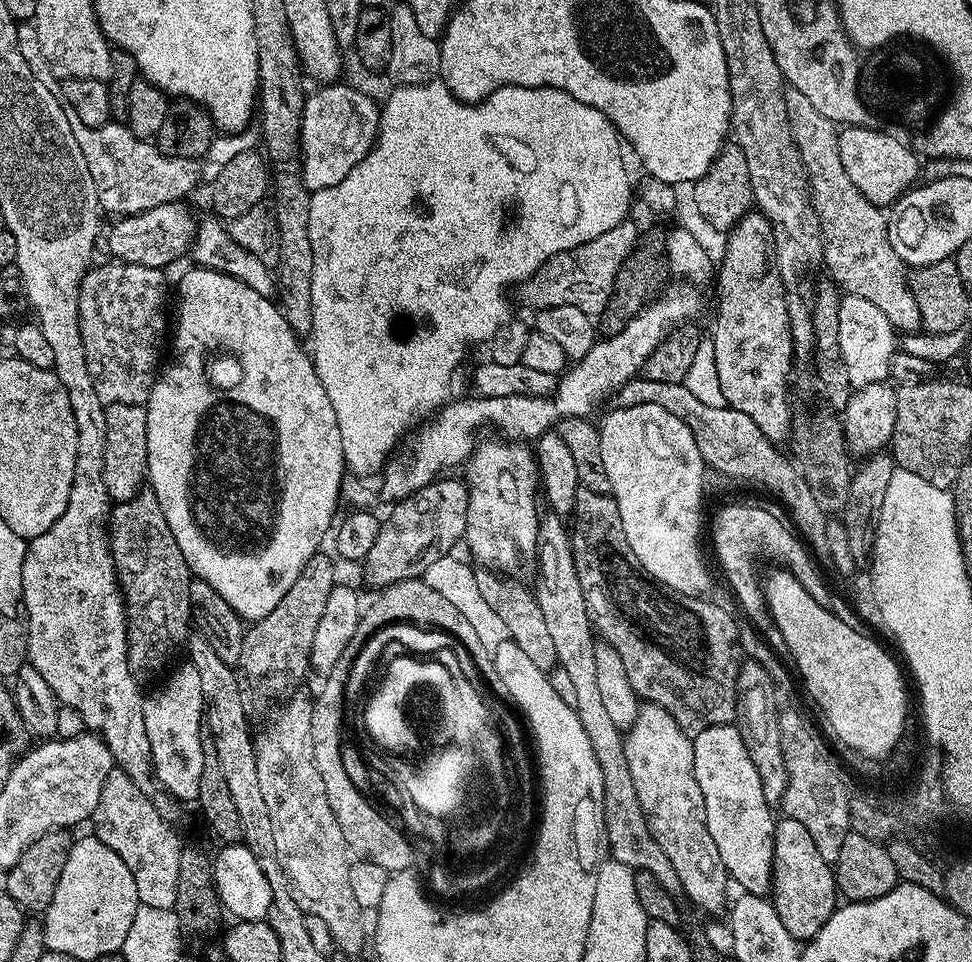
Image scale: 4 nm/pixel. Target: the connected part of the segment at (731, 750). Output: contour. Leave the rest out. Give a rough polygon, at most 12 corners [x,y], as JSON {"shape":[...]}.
{"shape":[[735,723],[695,733],[724,871],[768,896],[776,820]]}

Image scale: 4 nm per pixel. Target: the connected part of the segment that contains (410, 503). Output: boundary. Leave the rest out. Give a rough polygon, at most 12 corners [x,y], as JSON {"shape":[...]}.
{"shape":[[437,478],[389,507],[362,562],[379,590],[463,541],[468,486]]}

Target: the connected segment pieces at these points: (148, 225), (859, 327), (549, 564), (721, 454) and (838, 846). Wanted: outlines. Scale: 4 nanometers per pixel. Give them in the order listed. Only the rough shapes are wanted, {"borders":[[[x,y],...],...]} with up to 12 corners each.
{"borders":[[[183,203],[121,216],[109,257],[167,269],[192,247]],[[841,295],[838,343],[853,389],[889,379],[898,333]],[[540,518],[534,595],[602,766],[611,859],[682,882],[654,842],[624,736],[598,691],[598,643],[572,537]],[[628,380],[622,408],[657,404],[682,418],[710,468],[756,452],[756,468],[789,460],[742,410],[706,406],[687,383]],[[780,712],[787,819],[835,865],[850,831],[845,769],[802,713]]]}

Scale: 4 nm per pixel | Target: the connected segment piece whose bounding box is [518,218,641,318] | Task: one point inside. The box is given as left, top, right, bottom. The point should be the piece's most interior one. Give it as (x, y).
(584, 277)

